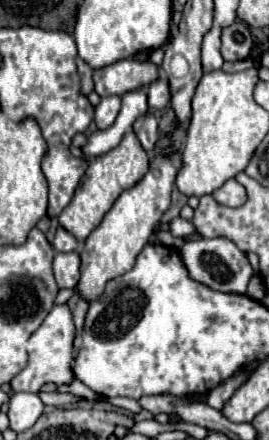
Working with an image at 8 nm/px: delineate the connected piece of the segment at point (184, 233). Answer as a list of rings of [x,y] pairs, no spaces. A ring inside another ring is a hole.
[[[173,218],[169,222],[169,232],[173,236],[179,236],[179,238],[191,238],[195,234],[195,228],[189,220],[183,220],[183,218]]]

